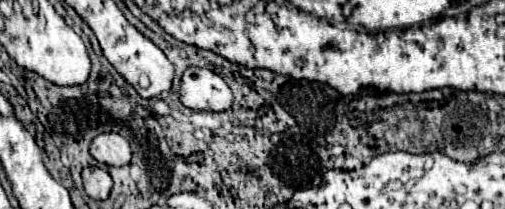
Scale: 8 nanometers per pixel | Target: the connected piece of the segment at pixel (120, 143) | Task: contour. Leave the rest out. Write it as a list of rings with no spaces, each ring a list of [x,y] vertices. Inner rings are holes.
[[[116,132],[98,134],[90,144],[90,154],[96,162],[106,166],[124,166],[130,162],[130,144]]]

